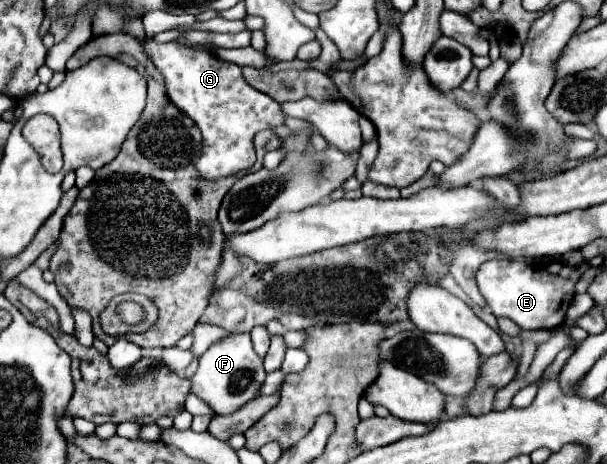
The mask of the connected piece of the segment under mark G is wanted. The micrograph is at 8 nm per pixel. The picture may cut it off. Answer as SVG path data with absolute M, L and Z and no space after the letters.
M146 37L144 45L148 57L166 79L170 101L202 129L202 155L196 163L200 175L204 179L218 179L250 169L256 161L254 135L262 129L284 125L286 115L280 111L280 105L250 87L238 65L218 59L212 51L182 43L156 43L152 37Z

